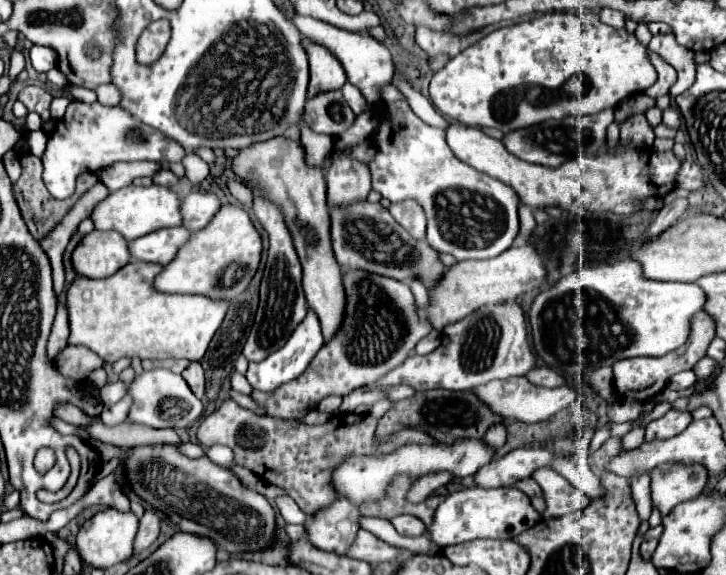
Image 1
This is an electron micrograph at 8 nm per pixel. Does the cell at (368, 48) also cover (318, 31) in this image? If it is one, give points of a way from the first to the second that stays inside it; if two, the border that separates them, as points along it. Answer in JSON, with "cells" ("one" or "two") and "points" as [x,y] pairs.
{"cells":"one","points":[[343,45]]}

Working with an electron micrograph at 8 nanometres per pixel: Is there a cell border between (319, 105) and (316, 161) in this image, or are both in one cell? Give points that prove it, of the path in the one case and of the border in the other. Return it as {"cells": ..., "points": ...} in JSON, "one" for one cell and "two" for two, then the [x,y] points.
{"cells":"two","points":[[299,124],[304,123],[308,125],[310,130],[318,134],[329,134],[335,139]]}

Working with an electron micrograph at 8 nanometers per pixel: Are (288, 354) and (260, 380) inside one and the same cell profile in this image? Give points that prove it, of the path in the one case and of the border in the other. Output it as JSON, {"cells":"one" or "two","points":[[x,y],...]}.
{"cells":"one","points":[[269,361]]}

